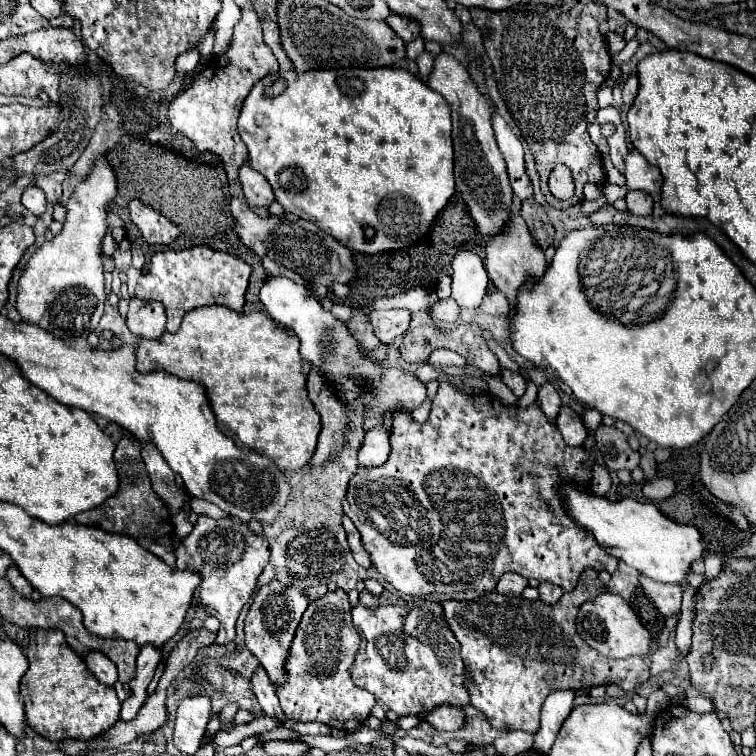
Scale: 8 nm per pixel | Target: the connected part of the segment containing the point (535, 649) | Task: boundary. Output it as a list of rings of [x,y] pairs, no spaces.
[[[586,568],[572,592],[562,594],[556,604],[546,604],[540,600],[526,600],[522,596],[504,596],[498,592],[488,592],[476,600],[448,600],[444,602],[444,616],[462,644],[462,658],[468,668],[466,688],[470,692],[472,706],[486,714],[488,722],[500,730],[524,730],[534,734],[540,724],[540,706],[550,692],[556,690],[588,690],[592,686],[608,686],[616,684],[626,694],[636,690],[650,678],[650,668],[642,658],[624,658],[612,660],[598,654],[590,648],[580,634],[576,632],[576,614],[578,608],[586,602],[596,598],[598,594],[606,592],[606,584],[600,582],[598,572],[594,568]]]

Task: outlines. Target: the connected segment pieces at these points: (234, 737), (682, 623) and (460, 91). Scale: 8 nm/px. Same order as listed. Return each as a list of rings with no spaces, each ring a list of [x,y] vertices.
[[[258,718],[250,724],[244,724],[244,726],[234,726],[232,730],[220,730],[216,732],[216,736],[212,738],[212,744],[216,748],[226,748],[226,746],[234,746],[234,744],[240,744],[242,738],[246,736],[254,736],[262,730],[274,730],[274,728],[280,728],[280,724],[276,724],[276,720],[270,720],[270,718]]]
[[[564,486],[562,488],[568,514],[588,532],[596,536],[596,540],[612,552],[618,560],[624,560],[628,566],[638,568],[640,574],[658,580],[658,582],[670,582],[678,584],[684,594],[684,604],[680,612],[680,620],[676,626],[676,644],[682,652],[690,650],[690,638],[692,638],[692,622],[694,622],[694,594],[696,588],[688,584],[690,566],[694,560],[702,558],[704,544],[702,534],[696,526],[690,524],[678,524],[670,518],[666,518],[654,504],[638,502],[634,498],[624,498],[620,502],[610,502],[608,498],[598,498],[592,492],[586,492],[582,488]]]
[[[440,52],[436,56],[432,74],[426,84],[428,88],[442,94],[444,100],[452,108],[456,194],[460,194],[462,200],[466,202],[470,216],[476,222],[478,232],[484,238],[494,238],[510,224],[510,212],[512,212],[512,202],[514,202],[514,192],[508,182],[508,172],[506,172],[506,160],[496,144],[494,130],[492,130],[494,102],[478,90],[466,66],[462,66],[448,52]]]

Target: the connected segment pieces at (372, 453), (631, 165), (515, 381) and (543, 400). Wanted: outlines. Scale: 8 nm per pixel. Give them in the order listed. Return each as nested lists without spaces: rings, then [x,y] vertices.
[[[376,426],[366,432],[364,444],[360,448],[358,464],[360,466],[380,466],[388,460],[390,454],[390,430],[386,426]]]
[[[630,150],[624,158],[624,178],[628,190],[642,190],[648,194],[658,194],[662,188],[660,170],[650,166],[638,150]]]
[[[502,368],[502,370],[500,370],[500,376],[502,376],[504,384],[506,384],[506,386],[508,386],[508,388],[518,396],[518,398],[524,394],[524,390],[526,390],[526,380],[524,380],[520,374]]]
[[[546,382],[544,386],[538,388],[538,404],[542,406],[542,410],[546,412],[548,418],[556,420],[556,414],[558,414],[560,406],[562,406],[562,400],[560,400],[556,388],[550,382]]]

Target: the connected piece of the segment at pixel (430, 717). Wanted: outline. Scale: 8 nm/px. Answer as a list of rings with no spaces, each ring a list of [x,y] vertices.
[[[438,706],[432,712],[426,714],[426,720],[434,726],[438,732],[456,732],[462,728],[466,716],[462,708],[452,708],[452,706]]]

